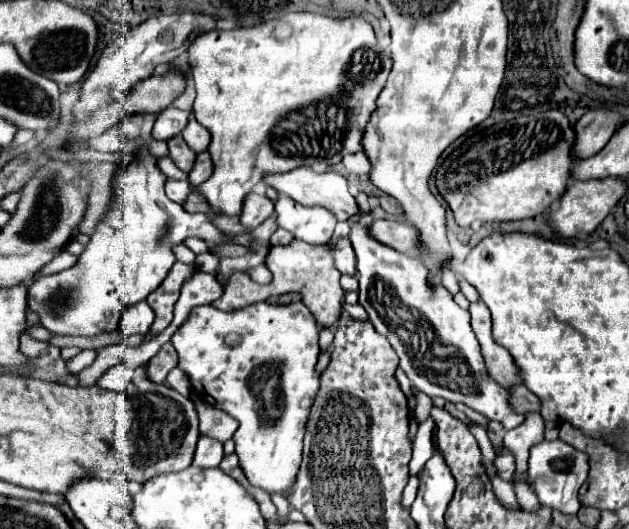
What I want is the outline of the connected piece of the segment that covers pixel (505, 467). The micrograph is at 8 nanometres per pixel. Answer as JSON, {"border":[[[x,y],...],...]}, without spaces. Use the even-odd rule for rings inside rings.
{"border":[[[504,448],[504,454],[498,456],[498,458],[494,460],[494,464],[496,464],[496,468],[498,468],[498,476],[500,476],[502,480],[506,480],[506,482],[512,480],[516,466],[514,466],[514,458],[508,454],[506,448]]]}

